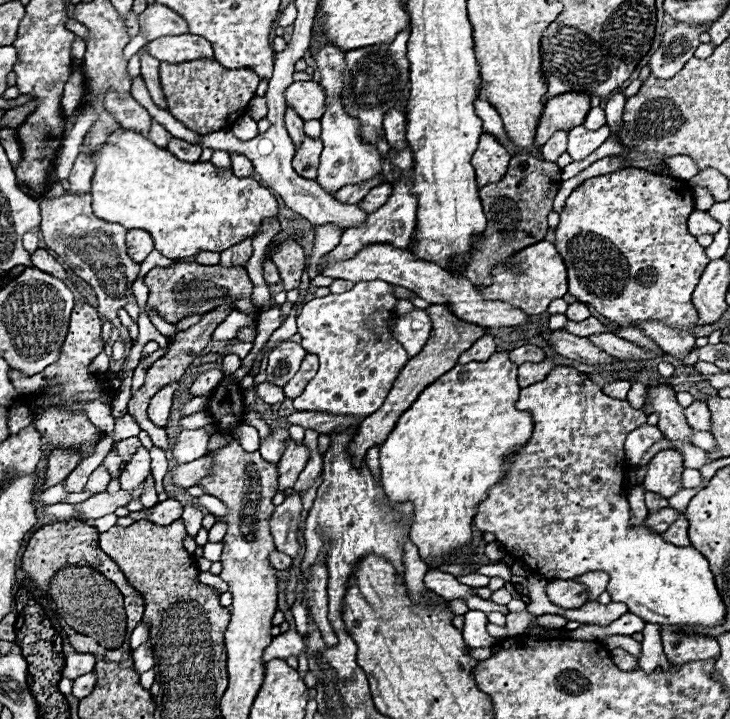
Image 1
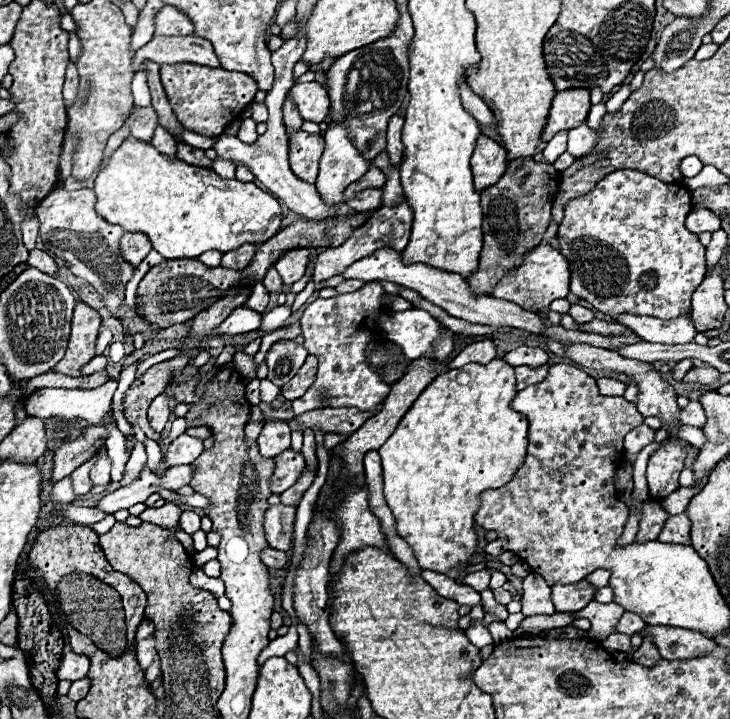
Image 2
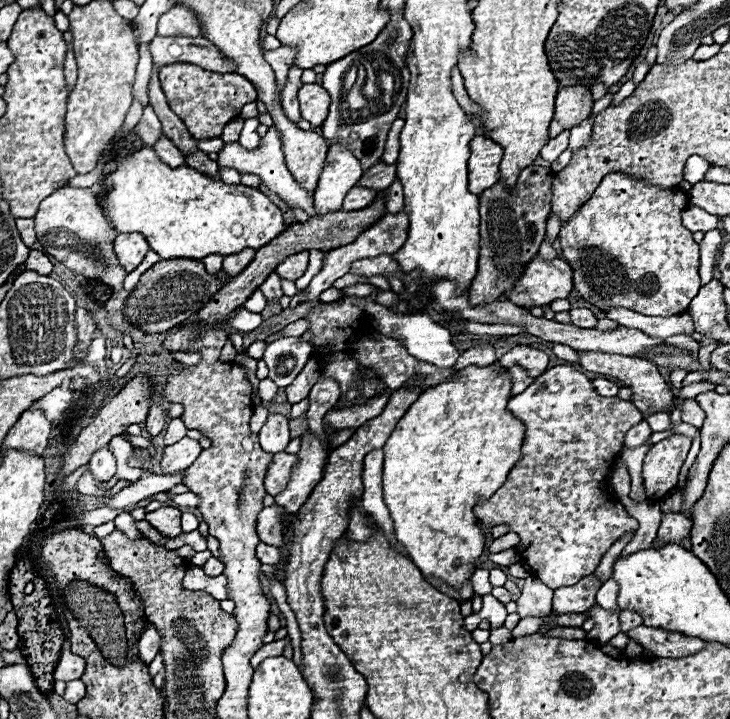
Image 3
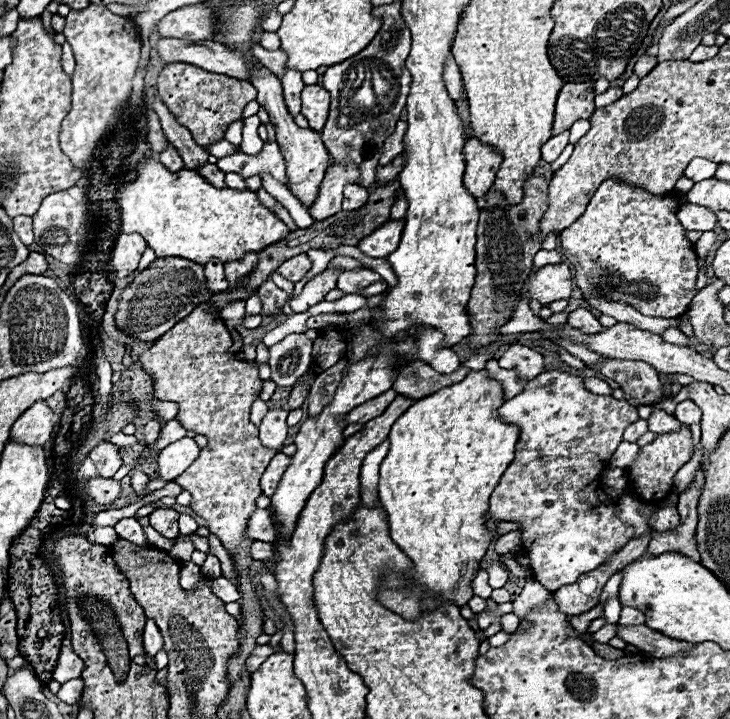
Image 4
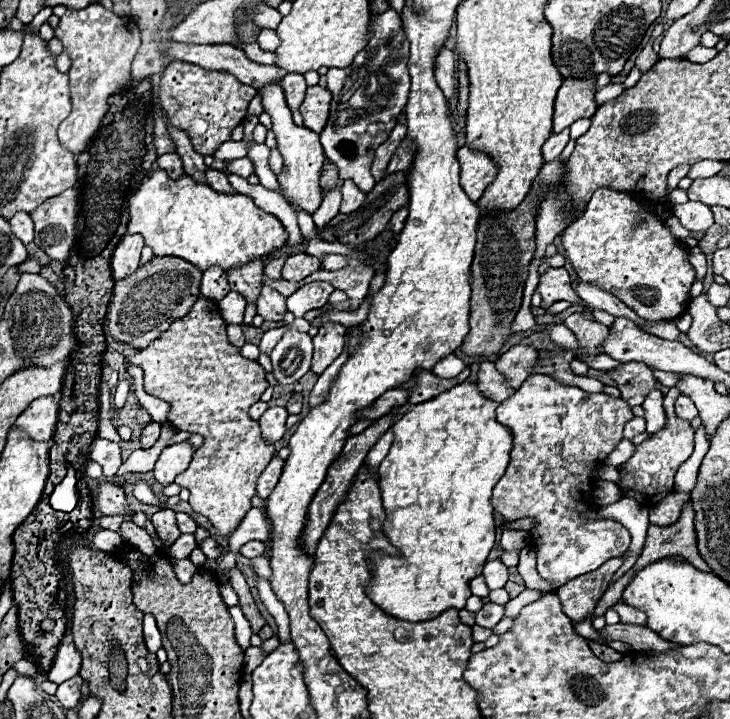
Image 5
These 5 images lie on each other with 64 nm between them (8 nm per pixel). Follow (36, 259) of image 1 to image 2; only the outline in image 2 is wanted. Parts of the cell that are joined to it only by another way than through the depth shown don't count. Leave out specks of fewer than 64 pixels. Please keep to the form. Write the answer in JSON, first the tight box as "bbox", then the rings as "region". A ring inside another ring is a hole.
{"bbox":[26,248,58,276],"region":[[[34,248],[30,252],[30,258],[28,258],[26,264],[32,266],[32,268],[38,268],[40,272],[50,274],[50,276],[56,276],[58,274],[58,264],[54,262],[54,258],[50,254],[46,254],[44,250],[38,250],[38,248]]]}

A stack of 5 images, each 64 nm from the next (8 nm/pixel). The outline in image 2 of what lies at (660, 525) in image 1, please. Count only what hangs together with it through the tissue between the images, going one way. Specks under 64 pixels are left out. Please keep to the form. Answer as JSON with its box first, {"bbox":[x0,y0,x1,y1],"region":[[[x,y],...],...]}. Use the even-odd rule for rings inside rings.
{"bbox":[636,502,670,540],"region":[[[644,502],[640,530],[638,530],[636,540],[654,540],[654,538],[658,538],[658,534],[662,532],[668,518],[670,518],[670,514],[660,504]]]}

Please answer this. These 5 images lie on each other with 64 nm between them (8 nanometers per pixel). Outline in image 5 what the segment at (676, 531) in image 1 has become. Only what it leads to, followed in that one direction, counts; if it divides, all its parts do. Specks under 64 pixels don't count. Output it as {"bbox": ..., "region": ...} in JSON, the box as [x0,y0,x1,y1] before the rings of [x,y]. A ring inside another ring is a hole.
{"bbox":[650,492,690,528],"region":[[[672,492],[670,496],[666,496],[664,500],[660,500],[652,510],[650,510],[650,524],[666,528],[670,524],[674,524],[680,516],[680,506],[684,504],[684,500],[688,500],[690,494],[682,494],[682,492]]]}

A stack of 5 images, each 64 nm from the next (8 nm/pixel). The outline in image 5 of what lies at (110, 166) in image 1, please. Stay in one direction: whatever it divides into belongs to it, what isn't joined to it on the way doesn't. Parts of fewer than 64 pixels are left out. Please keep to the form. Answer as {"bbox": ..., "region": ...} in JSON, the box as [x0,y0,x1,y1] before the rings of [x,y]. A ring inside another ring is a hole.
{"bbox":[126,168,288,270],"region":[[[156,168],[146,174],[146,178],[128,192],[126,196],[128,206],[128,234],[140,234],[146,240],[146,246],[154,250],[156,256],[178,256],[182,260],[188,260],[196,264],[200,270],[206,270],[210,266],[220,266],[224,270],[246,264],[252,258],[264,258],[268,252],[282,248],[288,240],[286,228],[280,224],[280,220],[262,208],[254,204],[250,196],[244,194],[222,194],[212,190],[204,182],[196,182],[192,176],[182,174],[178,180],[172,180],[168,172]]]}

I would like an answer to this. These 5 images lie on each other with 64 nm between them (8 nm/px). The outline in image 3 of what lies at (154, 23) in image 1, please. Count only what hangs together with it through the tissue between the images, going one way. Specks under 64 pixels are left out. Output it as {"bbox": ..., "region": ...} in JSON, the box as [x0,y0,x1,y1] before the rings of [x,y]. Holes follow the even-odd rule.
{"bbox":[158,6,200,36],"region":[[[174,6],[158,20],[158,36],[200,36],[198,18],[184,6]]]}

